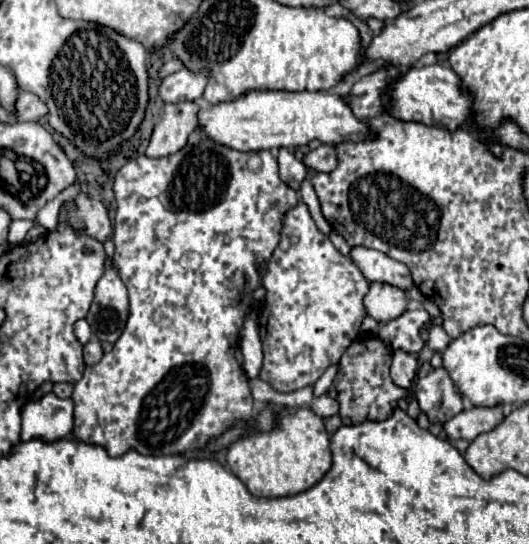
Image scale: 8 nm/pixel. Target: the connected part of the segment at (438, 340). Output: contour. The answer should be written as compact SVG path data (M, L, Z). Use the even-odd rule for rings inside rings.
M431 326L431 330L429 330L429 340L427 340L427 346L429 346L431 350L443 352L449 342L451 342L451 338L447 336L447 332L445 332L441 326Z

